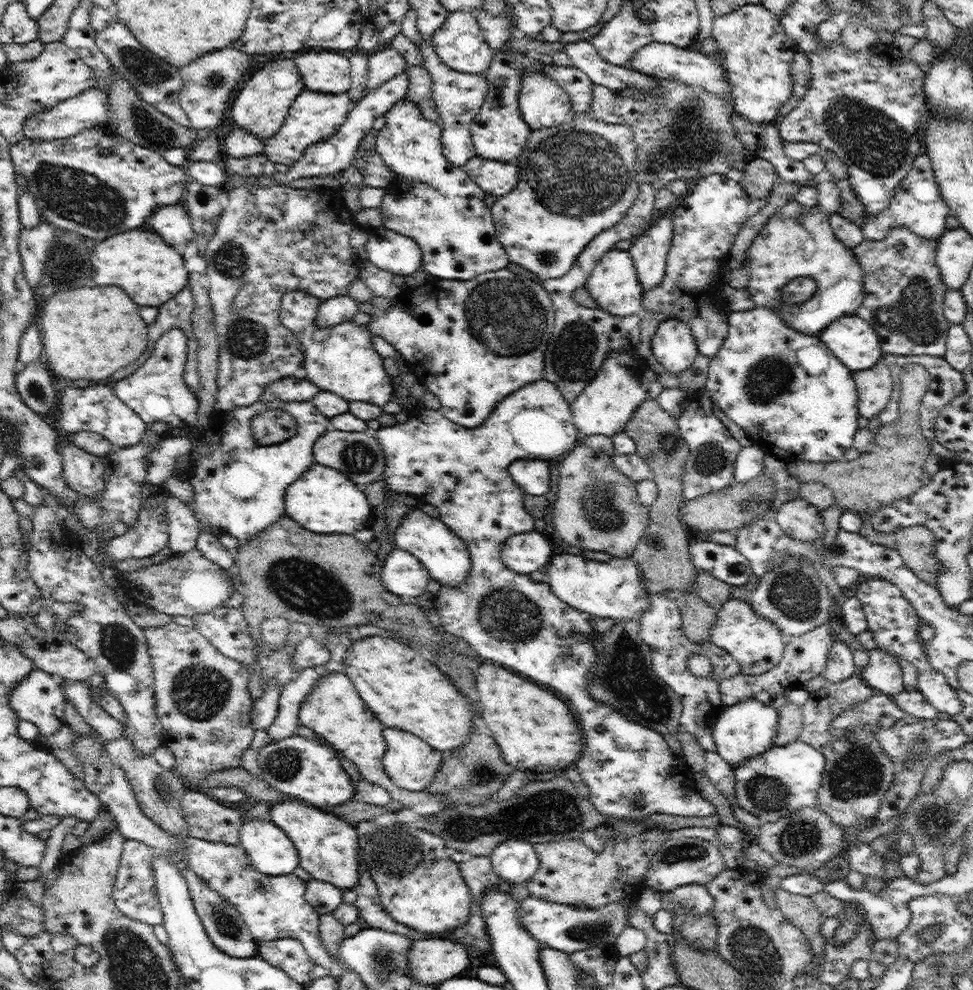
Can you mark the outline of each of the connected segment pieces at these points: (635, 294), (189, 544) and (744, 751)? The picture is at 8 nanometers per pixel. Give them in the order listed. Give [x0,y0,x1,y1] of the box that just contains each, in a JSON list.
[[585,247,643,317],[166,492,200,553],[712,698,778,768]]

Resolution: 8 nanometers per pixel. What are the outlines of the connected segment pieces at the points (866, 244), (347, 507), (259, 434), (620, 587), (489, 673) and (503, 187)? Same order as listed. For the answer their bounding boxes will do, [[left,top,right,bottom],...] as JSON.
[[852,225,950,358],[284,463,375,545],[254,408,296,446],[545,554,650,620],[476,661,582,770],[463,157,518,197]]

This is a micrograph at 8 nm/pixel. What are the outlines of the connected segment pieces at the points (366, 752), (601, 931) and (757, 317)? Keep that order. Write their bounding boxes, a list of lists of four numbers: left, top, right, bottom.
[[299,672,446,815],[520,895,636,953],[705,307,859,463]]

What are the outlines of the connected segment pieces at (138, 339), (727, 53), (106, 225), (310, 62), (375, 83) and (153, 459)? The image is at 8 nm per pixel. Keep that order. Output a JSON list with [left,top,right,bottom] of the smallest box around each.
[[37,286,148,383],[711,3,798,125],[10,124,190,240],[294,50,351,94],[362,46,408,97],[146,437,191,485]]

